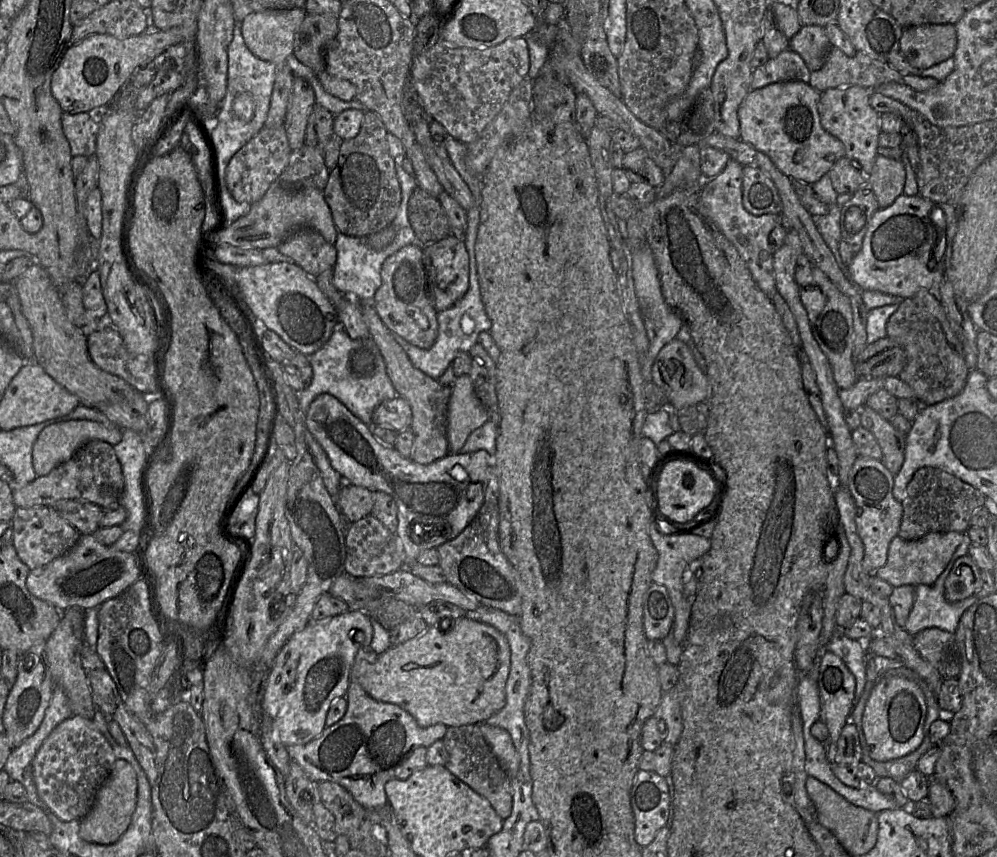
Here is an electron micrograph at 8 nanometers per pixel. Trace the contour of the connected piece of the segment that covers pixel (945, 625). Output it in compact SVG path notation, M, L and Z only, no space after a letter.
M964 532L963 534L964 539L962 543L952 555L942 574L932 584L915 586L915 601L909 617L904 625L904 629L909 634L915 635L926 628L940 628L942 630L954 633L963 613L976 602L976 594L973 594L964 600L955 603L950 603L945 598L945 581L953 567L953 564L958 558L968 553L968 549L972 544L967 532Z

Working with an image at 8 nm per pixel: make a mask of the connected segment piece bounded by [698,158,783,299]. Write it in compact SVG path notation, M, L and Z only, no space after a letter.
M730 158L717 176L705 179L698 201L698 211L734 245L759 289L772 299L777 290L773 271L774 251L770 248L768 238L776 226L783 224L783 217L778 214L754 216L746 211L742 201L743 167Z

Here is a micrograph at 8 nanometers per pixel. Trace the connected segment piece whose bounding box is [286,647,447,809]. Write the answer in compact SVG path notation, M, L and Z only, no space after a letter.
M370 647L358 651L345 695L347 710L338 722L326 727L317 738L306 744L286 747L292 761L304 770L309 779L341 785L366 809L385 806L388 803L385 784L395 777L398 767L416 747L428 748L441 740L447 731L442 723L423 728L400 706L377 701L364 691L358 682L358 670L375 663L378 656Z

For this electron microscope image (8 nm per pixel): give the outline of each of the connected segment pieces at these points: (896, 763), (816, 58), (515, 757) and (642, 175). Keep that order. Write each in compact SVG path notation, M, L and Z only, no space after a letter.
M930 726L924 732L921 744L907 755L886 762L875 761L869 755L866 739L859 740L861 747L861 761L868 764L876 773L877 777L891 777L898 782L916 769L919 758L934 744L929 737Z
M802 25L799 32L790 39L789 46L801 56L811 72L823 66L830 47L824 27L817 25Z
M485 722L480 724L480 729L508 777L514 777L520 767L520 757L509 732Z
M643 147L625 153L623 168L632 181L647 181L650 185L660 188L666 175L664 171L648 155Z

